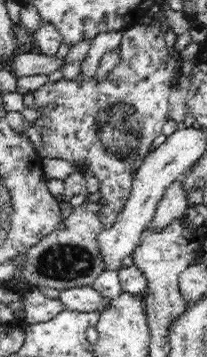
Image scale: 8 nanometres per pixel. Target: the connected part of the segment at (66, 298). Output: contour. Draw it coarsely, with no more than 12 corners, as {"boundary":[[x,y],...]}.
{"boundary":[[93,285],[62,289],[66,310],[101,312],[111,302]]}

